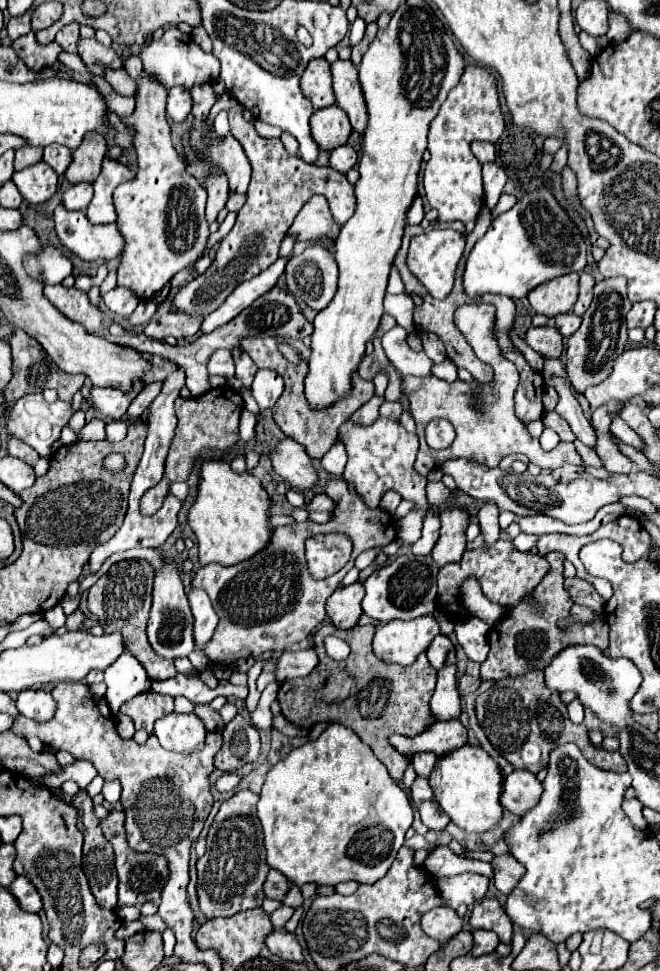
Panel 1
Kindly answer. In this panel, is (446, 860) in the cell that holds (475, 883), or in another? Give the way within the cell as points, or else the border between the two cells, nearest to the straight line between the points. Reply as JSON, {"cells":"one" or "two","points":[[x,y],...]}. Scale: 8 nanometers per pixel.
{"cells":"two","points":[[436,878],[453,877],[470,871],[476,872],[477,874],[482,874],[486,877],[490,877]]}

